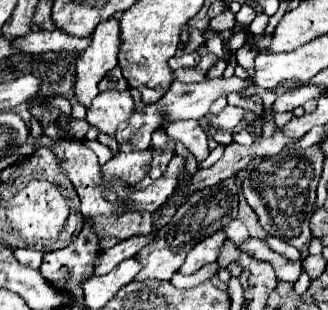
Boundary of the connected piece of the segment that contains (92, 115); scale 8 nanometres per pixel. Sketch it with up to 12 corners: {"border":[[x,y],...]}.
{"border":[[128,91],[98,93],[86,121],[100,133],[116,127],[134,113]]}

